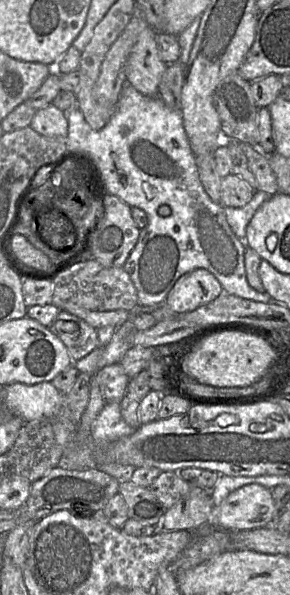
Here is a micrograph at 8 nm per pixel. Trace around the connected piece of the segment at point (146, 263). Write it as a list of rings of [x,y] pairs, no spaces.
[[[125,82],[114,114],[101,130],[93,130],[76,105],[65,113],[68,119],[66,137],[68,153],[92,163],[102,190],[120,198],[130,207],[142,209],[148,218],[148,224],[140,229],[138,241],[123,265],[124,271],[137,290],[138,304],[128,311],[129,318],[116,328],[107,346],[97,347],[85,357],[72,363],[80,373],[91,376],[107,365],[119,363],[132,347],[132,333],[136,331],[133,325],[135,317],[141,312],[152,314],[154,308],[164,303],[178,278],[192,270],[199,268],[208,270],[219,281],[222,289],[229,294],[261,303],[272,302],[268,293],[254,290],[247,281],[244,264],[246,243],[232,232],[222,204],[214,203],[205,192],[180,111],[166,107],[157,96],[149,97],[139,93],[130,83]]]

